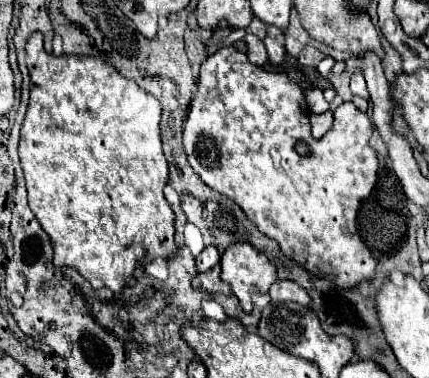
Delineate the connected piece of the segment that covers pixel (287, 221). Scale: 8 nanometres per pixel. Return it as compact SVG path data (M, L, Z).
M221 47L217 49L213 55L209 55L203 63L201 63L201 75L199 75L199 85L197 85L197 93L189 105L189 113L185 119L185 133L183 133L183 145L185 145L185 153L187 159L191 163L191 167L199 173L199 177L215 191L219 191L221 195L233 199L243 211L245 215L271 239L275 239L281 247L281 251L295 259L299 265L303 265L307 271L311 271L317 277L325 277L331 279L339 289L353 289L357 287L361 281L369 281L375 277L375 269L377 269L377 261L371 255L369 247L361 241L359 231L357 231L357 211L361 207L361 201L367 199L379 179L379 157L377 153L369 147L369 137L373 133L373 123L367 117L367 113L361 113L353 103L341 103L335 109L335 121L333 127L321 137L321 139L313 139L311 131L309 131L309 115L307 115L307 103L305 103L305 95L301 93L301 89L297 85L293 85L287 75L283 71L265 71L263 67L257 67L253 63L249 63L245 53L235 51L233 47Z

